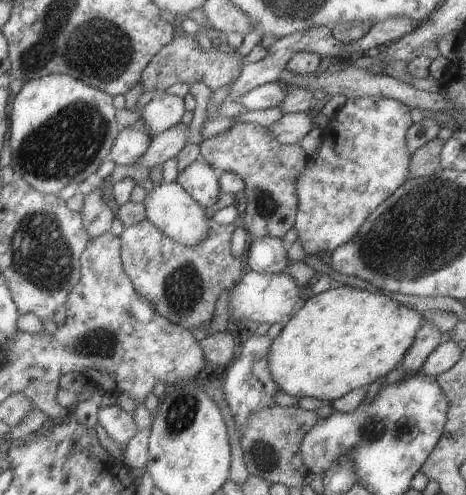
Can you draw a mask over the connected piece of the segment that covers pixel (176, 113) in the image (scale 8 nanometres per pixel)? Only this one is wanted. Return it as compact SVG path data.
M165 91L155 92L140 113L140 129L148 131L151 136L176 125L183 116L183 99L169 95Z

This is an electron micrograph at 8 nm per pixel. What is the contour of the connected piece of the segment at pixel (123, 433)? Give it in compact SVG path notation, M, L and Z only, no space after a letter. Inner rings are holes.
M117 404L99 409L98 423L119 446L124 446L136 433L132 414L124 411Z

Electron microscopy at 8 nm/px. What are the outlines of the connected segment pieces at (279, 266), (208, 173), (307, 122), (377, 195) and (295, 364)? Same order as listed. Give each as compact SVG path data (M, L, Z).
M279 237L252 238L247 250L247 264L251 271L263 274L282 273L287 264L285 243Z
M203 158L182 168L176 174L176 181L196 200L203 208L217 202L220 193L218 172L208 165Z
M307 112L283 113L279 120L267 127L277 142L292 145L298 142L313 128L313 119Z
M384 96L355 97L346 99L340 109L321 127L322 141L319 148L308 155L303 170L294 180L296 213L292 228L297 232L306 256L316 256L330 267L330 254L347 242L359 230L369 213L397 190L408 178L408 151L405 135L411 119L410 108L401 101Z
M347 285L311 294L285 320L280 332L270 341L266 358L268 376L279 390L292 397L313 396L325 404L332 402L353 388L368 386L380 376L385 377L395 368L395 364L411 346L421 319L421 313L413 308L398 304L381 294L371 294Z

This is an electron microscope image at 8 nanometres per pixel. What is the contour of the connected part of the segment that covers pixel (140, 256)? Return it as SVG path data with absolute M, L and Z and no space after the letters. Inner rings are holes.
M145 218L124 227L119 235L124 273L135 292L146 298L159 316L189 330L207 330L218 294L223 288L231 290L240 281L241 261L233 258L229 248L233 231L233 223L220 225L209 219L206 237L198 244L187 246L166 237Z

